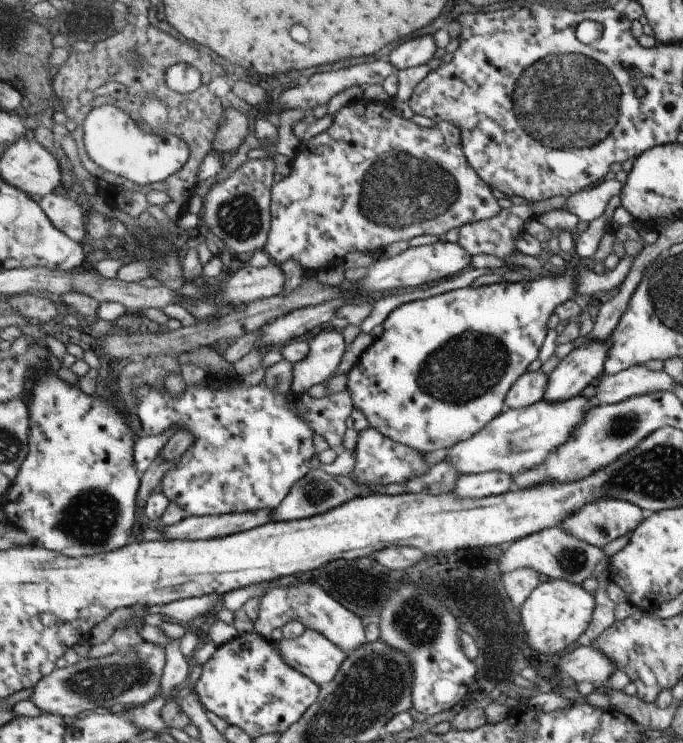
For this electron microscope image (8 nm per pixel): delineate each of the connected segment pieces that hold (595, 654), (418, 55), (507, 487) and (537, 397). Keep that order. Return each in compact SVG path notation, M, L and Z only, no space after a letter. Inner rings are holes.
M581 645L565 654L557 664L559 676L555 682L571 678L575 683L590 682L594 686L605 685L615 668L607 655L596 650L592 645Z
M432 35L421 36L421 38L415 38L415 40L401 44L386 58L390 60L397 72L401 72L427 64L435 56L437 49Z
M496 471L463 475L456 481L451 493L461 499L485 499L505 495L513 490L513 479L510 475Z
M540 370L534 373L527 372L513 384L505 400L508 409L523 409L544 400L548 388L549 375Z

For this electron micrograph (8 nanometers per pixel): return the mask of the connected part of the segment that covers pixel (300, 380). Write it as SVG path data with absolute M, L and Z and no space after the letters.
M321 330L307 342L311 351L294 369L292 391L297 395L308 394L311 388L332 378L345 354L341 333Z

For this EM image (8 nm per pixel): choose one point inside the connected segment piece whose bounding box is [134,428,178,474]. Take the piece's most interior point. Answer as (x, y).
(148, 448)

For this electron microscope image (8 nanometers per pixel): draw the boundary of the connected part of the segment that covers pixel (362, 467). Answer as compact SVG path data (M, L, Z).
M375 428L359 433L355 454L356 464L349 476L358 483L401 484L418 475L426 474L433 466L426 464L423 453L405 444L394 442Z

